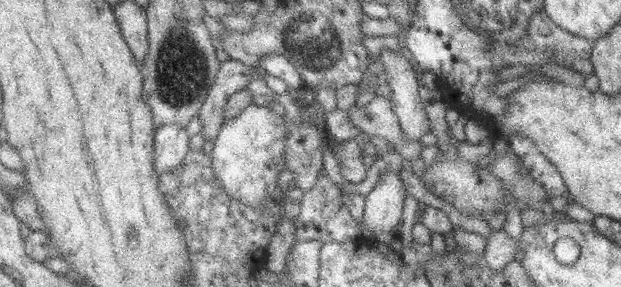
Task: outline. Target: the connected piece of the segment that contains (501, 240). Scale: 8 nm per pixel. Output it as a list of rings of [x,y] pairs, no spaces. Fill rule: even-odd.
[[[504,229],[492,231],[483,253],[488,267],[492,267],[493,271],[501,271],[505,265],[516,260],[517,245],[516,240]]]

